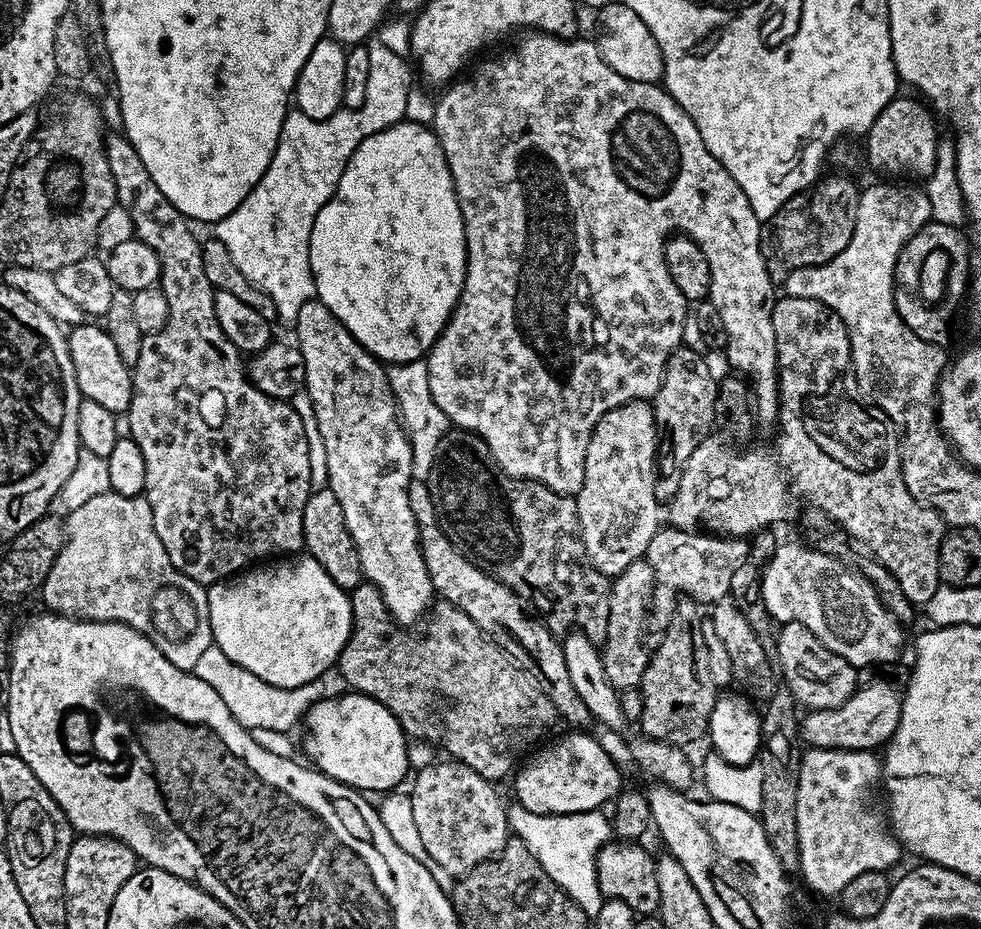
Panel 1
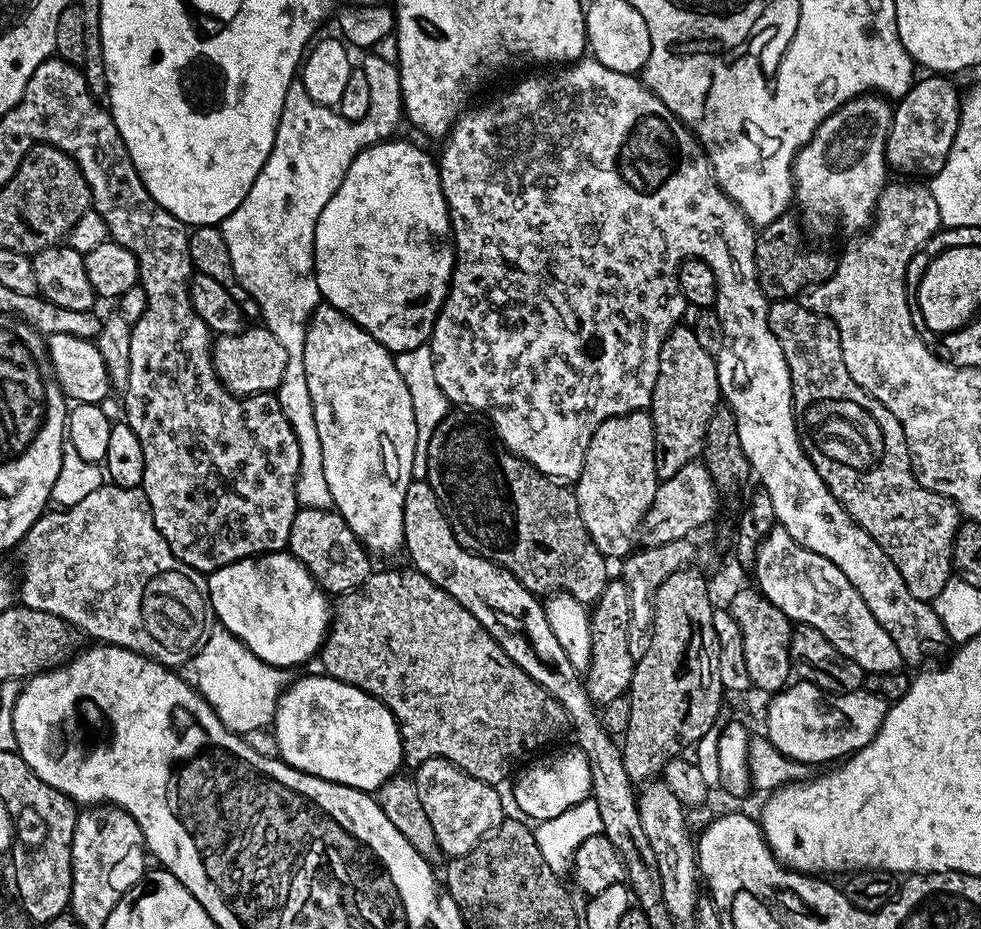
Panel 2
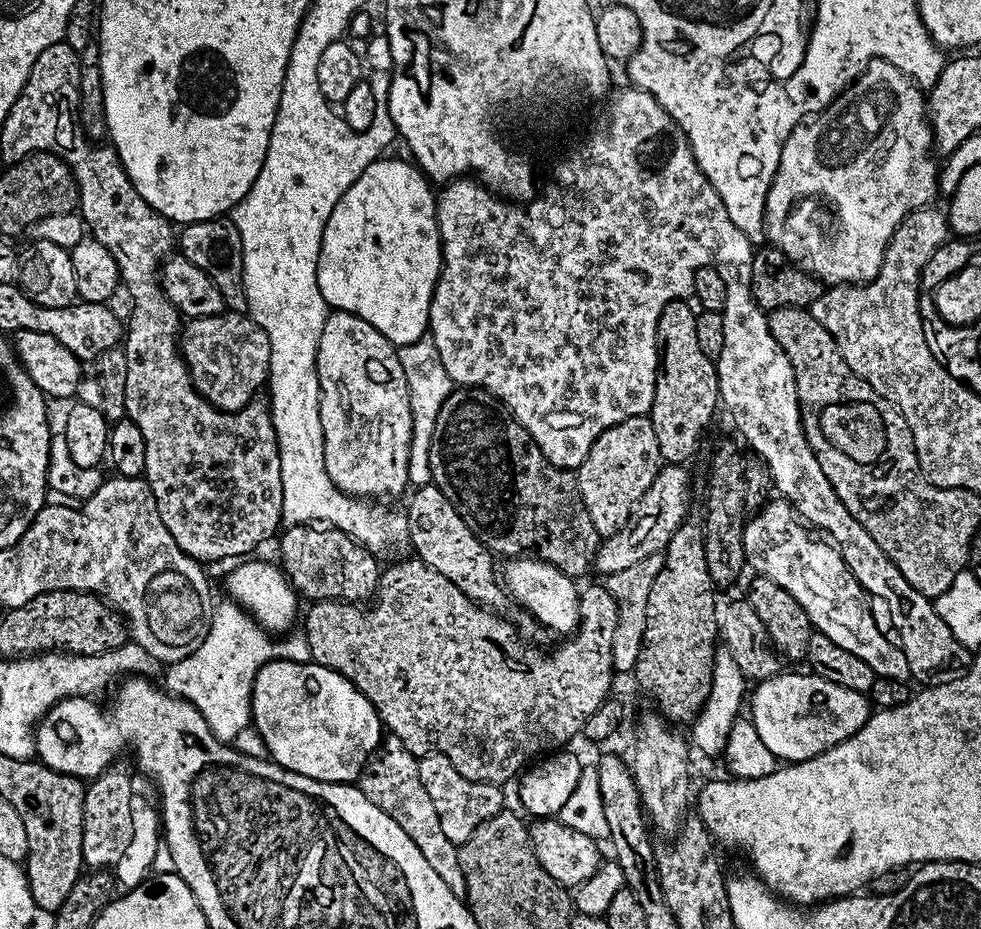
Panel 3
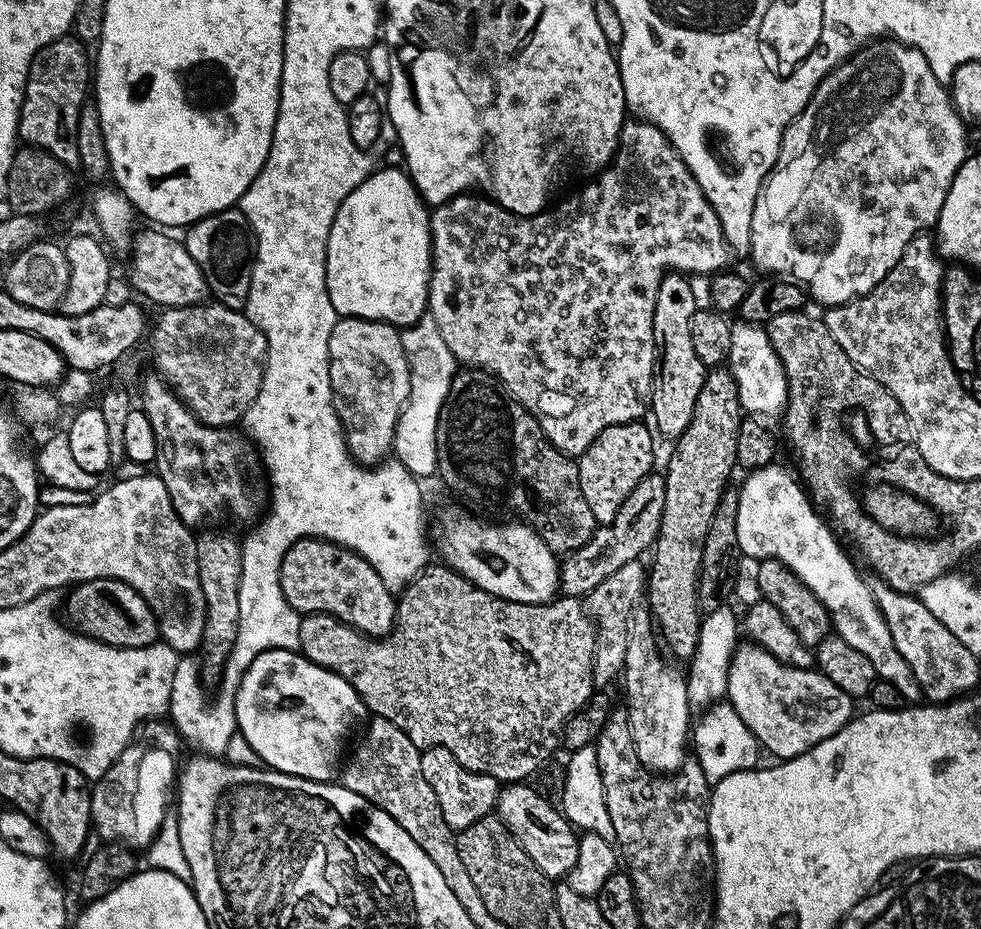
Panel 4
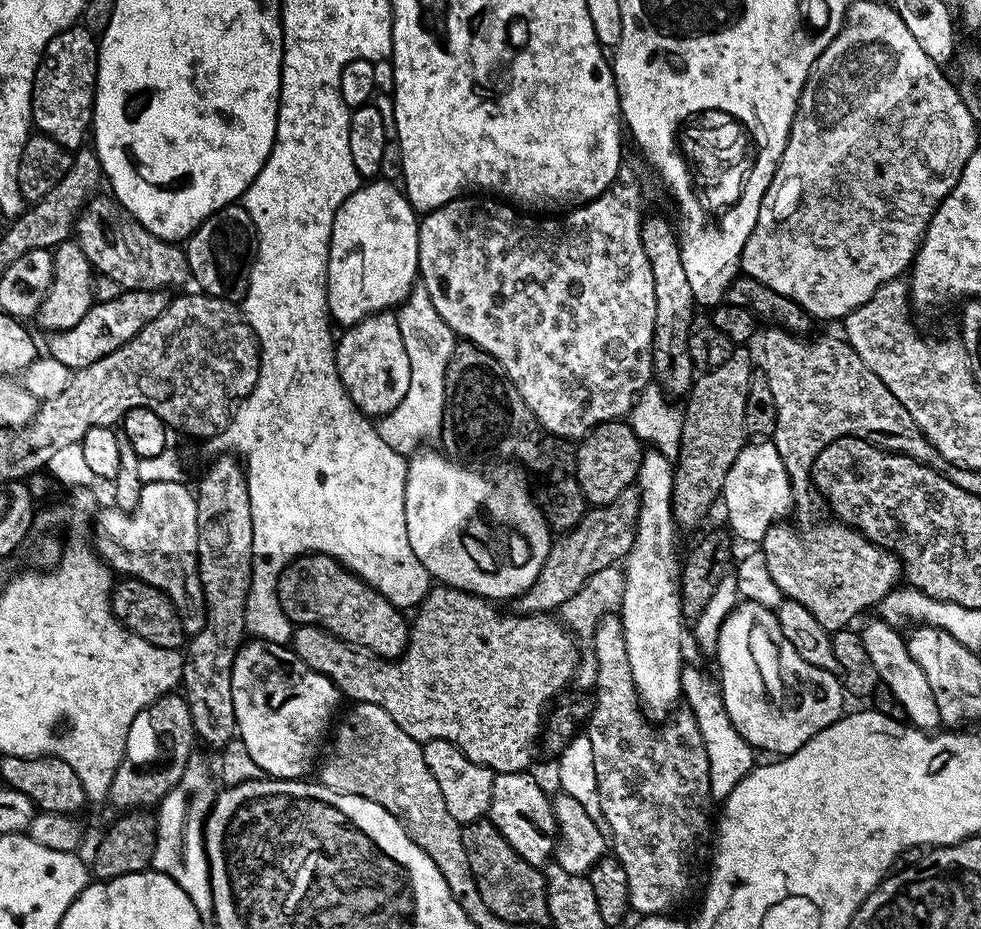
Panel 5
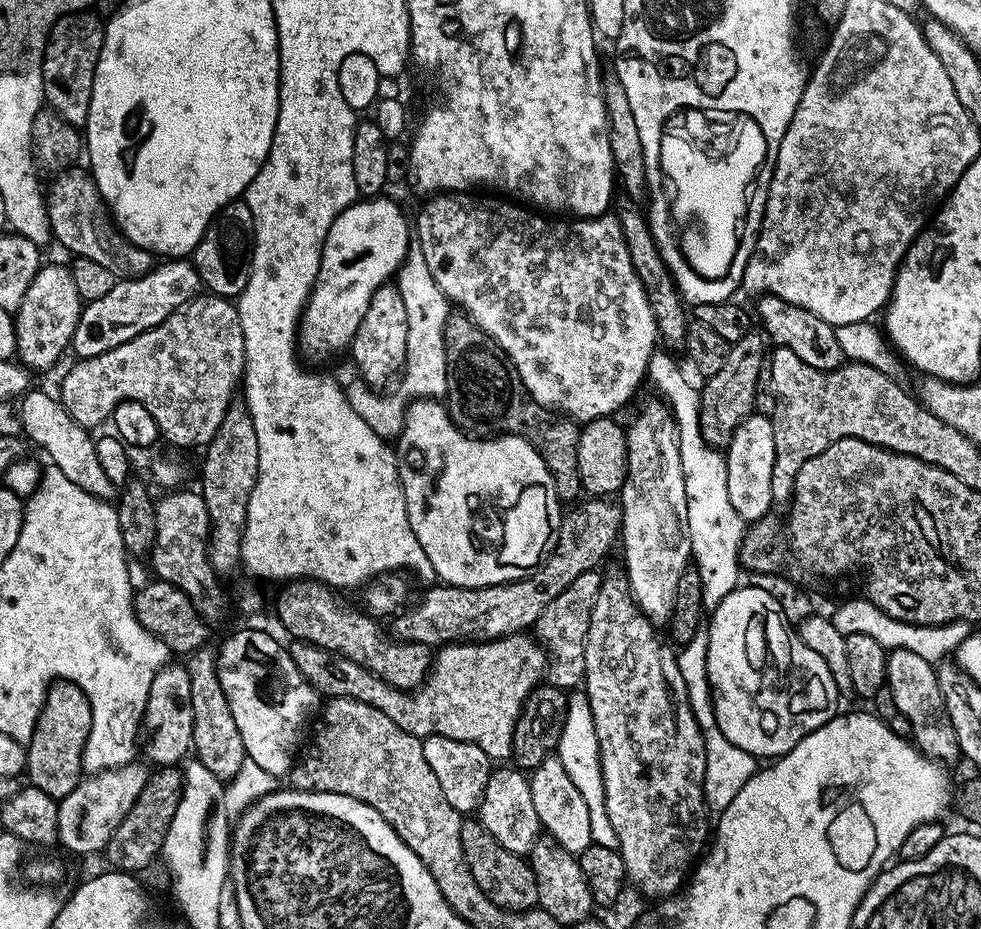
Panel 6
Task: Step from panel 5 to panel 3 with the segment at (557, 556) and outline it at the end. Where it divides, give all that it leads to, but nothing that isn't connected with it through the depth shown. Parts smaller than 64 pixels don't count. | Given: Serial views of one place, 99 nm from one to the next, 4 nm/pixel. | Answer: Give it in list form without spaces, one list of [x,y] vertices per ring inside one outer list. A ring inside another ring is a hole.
[[[665,463],[654,478],[654,482],[650,482],[646,494],[642,494],[642,498],[638,498],[634,510],[630,510],[630,518],[626,518],[622,530],[601,539],[594,561],[595,571],[600,571],[601,577],[606,578],[610,574],[618,574],[618,570],[626,570],[630,566],[634,566],[634,562],[642,562],[642,558],[650,558],[650,554],[661,554],[668,547],[670,538],[674,538],[674,530],[678,530],[678,526],[682,526],[690,516],[690,512],[688,512],[688,472],[686,469],[687,467],[679,464]]]

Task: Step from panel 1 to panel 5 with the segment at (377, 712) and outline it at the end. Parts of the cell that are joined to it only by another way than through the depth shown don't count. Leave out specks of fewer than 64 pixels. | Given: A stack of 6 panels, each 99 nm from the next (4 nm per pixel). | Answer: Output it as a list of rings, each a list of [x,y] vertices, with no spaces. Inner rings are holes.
[[[249,639],[246,646],[241,646],[234,658],[232,693],[238,739],[246,742],[246,750],[250,750],[250,758],[258,762],[260,771],[265,777],[298,780],[307,777],[312,763],[314,763],[313,768],[317,763],[321,755],[320,743],[323,742],[324,735],[326,740],[333,727],[332,715],[335,714],[336,707],[342,703],[342,697],[334,682],[330,682],[330,678],[318,674],[318,670],[310,670],[310,666],[306,666],[306,662],[302,662],[302,658],[298,658],[298,654],[294,654],[291,647],[283,644],[262,646],[264,648],[260,646],[262,644],[259,639]]]

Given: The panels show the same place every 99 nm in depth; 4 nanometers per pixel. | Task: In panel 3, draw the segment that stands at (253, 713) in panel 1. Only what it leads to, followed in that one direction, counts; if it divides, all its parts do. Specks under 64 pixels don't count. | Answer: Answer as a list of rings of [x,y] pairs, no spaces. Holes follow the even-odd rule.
[[[220,601],[212,613],[211,628],[202,646],[186,658],[171,661],[165,668],[165,691],[181,700],[189,701],[204,718],[211,732],[224,743],[235,741],[240,730],[251,725],[253,680],[260,668],[272,660],[311,663],[309,644],[303,633],[274,642],[269,631],[257,623],[235,601]],[[272,638],[272,639],[271,639]]]

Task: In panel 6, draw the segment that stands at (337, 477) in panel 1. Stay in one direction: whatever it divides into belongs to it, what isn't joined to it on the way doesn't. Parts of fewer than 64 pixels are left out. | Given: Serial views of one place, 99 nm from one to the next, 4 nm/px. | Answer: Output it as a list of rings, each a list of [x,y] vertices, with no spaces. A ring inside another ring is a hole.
[[[386,282],[374,290],[374,298],[370,298],[370,306],[352,339],[351,352],[352,360],[360,371],[359,379],[368,386],[384,384],[403,369],[406,358],[406,305],[395,283]]]

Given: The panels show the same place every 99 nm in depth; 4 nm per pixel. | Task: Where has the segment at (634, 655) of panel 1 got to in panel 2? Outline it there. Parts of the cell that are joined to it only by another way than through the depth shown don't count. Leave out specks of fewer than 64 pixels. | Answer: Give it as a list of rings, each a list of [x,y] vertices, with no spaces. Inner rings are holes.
[[[609,579],[599,600],[590,612],[592,621],[592,661],[586,673],[586,687],[589,696],[597,705],[614,702],[614,698],[625,695],[632,684],[632,672],[636,661],[630,654],[628,627],[632,621],[632,599],[623,579]],[[596,608],[596,609],[595,609]]]

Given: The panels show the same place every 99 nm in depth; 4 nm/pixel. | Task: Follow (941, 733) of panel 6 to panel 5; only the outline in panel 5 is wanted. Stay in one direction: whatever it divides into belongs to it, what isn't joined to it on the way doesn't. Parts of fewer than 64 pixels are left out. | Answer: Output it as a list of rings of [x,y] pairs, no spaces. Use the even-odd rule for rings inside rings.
[[[873,618],[865,628],[862,628],[866,654],[874,662],[874,670],[878,670],[880,683],[884,684],[894,698],[902,706],[907,723],[914,728],[920,728],[923,732],[929,734],[937,731],[941,727],[940,715],[938,714],[938,705],[934,702],[934,693],[926,683],[926,674],[922,674],[922,666],[910,658],[905,637],[899,636],[897,629],[884,620]]]

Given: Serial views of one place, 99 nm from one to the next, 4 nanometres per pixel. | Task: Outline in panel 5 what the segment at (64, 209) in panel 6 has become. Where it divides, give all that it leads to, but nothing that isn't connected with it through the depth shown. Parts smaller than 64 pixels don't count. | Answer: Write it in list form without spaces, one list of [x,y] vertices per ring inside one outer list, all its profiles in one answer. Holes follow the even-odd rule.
[[[97,194],[76,219],[74,239],[101,276],[114,278],[124,290],[172,290],[175,284],[189,279],[188,257],[179,243],[163,240],[132,219],[111,194]]]

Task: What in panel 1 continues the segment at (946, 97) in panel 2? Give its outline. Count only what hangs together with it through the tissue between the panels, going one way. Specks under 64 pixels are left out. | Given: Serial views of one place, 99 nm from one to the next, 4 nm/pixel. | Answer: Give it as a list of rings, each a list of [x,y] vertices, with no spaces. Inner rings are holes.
[[[893,97],[866,134],[868,162],[880,174],[900,174],[899,177],[906,180],[926,180],[934,172],[940,139],[936,128],[938,120],[921,99],[914,98]]]

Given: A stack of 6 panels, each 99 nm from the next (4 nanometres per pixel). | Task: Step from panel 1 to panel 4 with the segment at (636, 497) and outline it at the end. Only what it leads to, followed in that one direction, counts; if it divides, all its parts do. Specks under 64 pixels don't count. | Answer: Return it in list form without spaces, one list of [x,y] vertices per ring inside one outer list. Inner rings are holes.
[[[633,422],[610,426],[590,442],[590,446],[578,457],[580,465],[580,489],[590,514],[594,514],[597,525],[612,524],[622,510],[622,502],[642,482],[642,478],[653,471],[652,436],[654,432],[647,423]]]

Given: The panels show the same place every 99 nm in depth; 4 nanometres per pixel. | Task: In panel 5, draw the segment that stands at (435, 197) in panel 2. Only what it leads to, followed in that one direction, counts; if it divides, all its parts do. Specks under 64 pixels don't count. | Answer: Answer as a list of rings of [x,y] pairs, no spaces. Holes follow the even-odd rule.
[[[376,178],[371,182],[361,183],[346,202],[334,214],[334,226],[330,234],[330,246],[328,247],[328,314],[337,325],[351,326],[357,324],[359,320],[365,320],[375,312],[395,309],[408,296],[408,292],[417,283],[420,267],[418,266],[418,230],[420,229],[420,220],[418,214],[410,206],[410,202],[404,197],[403,191],[392,184],[387,184],[384,178]]]

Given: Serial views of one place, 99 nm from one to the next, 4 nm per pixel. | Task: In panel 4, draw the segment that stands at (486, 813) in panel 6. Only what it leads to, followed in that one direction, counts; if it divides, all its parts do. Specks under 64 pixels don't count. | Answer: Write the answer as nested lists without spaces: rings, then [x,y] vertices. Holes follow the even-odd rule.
[[[508,782],[496,797],[495,811],[500,821],[514,834],[514,838],[530,854],[530,862],[542,870],[549,878],[567,877],[568,871],[578,862],[577,829],[564,817],[563,811],[555,803],[551,804],[538,789],[531,788],[528,782]]]

